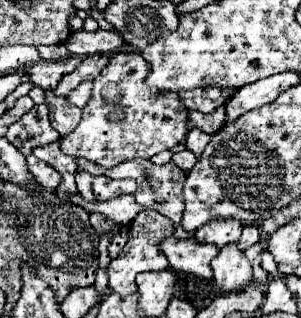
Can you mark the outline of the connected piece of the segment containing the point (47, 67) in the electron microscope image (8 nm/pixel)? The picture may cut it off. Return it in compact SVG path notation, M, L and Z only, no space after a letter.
M70 56L64 60L56 60L56 62L44 62L40 60L38 64L30 66L26 72L30 74L30 80L40 86L42 90L54 90L58 86L58 82L62 80L62 76L74 72L74 68L82 62L80 56Z

